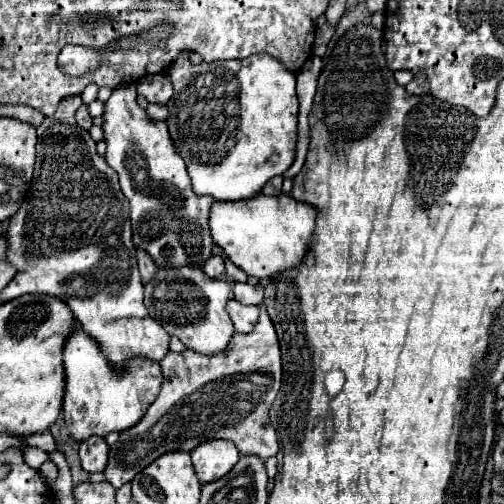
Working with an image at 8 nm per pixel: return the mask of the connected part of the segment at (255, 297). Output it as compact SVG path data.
M233 283L233 299L243 305L261 305L263 291L257 291L257 287L251 283Z

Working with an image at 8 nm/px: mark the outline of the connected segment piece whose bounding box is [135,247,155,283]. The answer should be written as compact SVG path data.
M135 247L135 249L137 249L137 265L141 271L141 279L143 283L147 283L151 279L151 273L155 273L155 263L151 257L147 257L147 253L141 247Z

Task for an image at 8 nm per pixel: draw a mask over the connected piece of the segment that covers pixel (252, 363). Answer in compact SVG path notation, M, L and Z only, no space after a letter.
M263 307L255 329L245 335L233 333L231 343L227 345L225 351L215 355L201 355L197 351L183 351L183 353L169 351L167 357L161 361L161 367L163 367L163 385L159 397L149 407L147 415L135 427L121 433L119 441L109 451L109 463L103 473L105 479L115 489L129 483L141 469L145 469L157 457L169 451L189 453L203 441L211 441L211 439L231 439L241 451L241 455L257 455L261 459L277 455L277 433L269 421L269 407L281 387L281 351L279 351L275 327Z

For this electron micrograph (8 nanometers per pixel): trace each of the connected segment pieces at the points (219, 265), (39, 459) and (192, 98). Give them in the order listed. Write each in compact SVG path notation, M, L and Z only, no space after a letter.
M209 257L203 265L203 271L209 275L209 277L223 277L225 273L225 259L223 257Z
M23 447L21 453L23 453L25 463L29 467L33 467L33 469L39 469L49 459L47 452L43 451L43 449L37 449L37 447Z
M183 53L173 63L169 77L173 83L173 97L167 103L167 125L177 153L187 163L197 195L211 195L217 201L247 199L257 195L271 177L283 175L291 167L297 145L299 101L295 93L295 75L287 71L277 57L257 53L245 59L191 65L189 55Z

